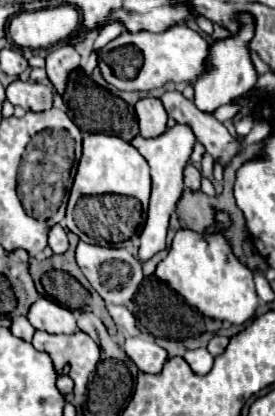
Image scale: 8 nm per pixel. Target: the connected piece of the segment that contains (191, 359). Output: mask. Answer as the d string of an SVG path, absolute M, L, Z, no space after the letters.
M194 349L194 351L184 353L184 361L190 365L190 369L196 375L206 375L212 369L214 357L208 353L208 349Z

